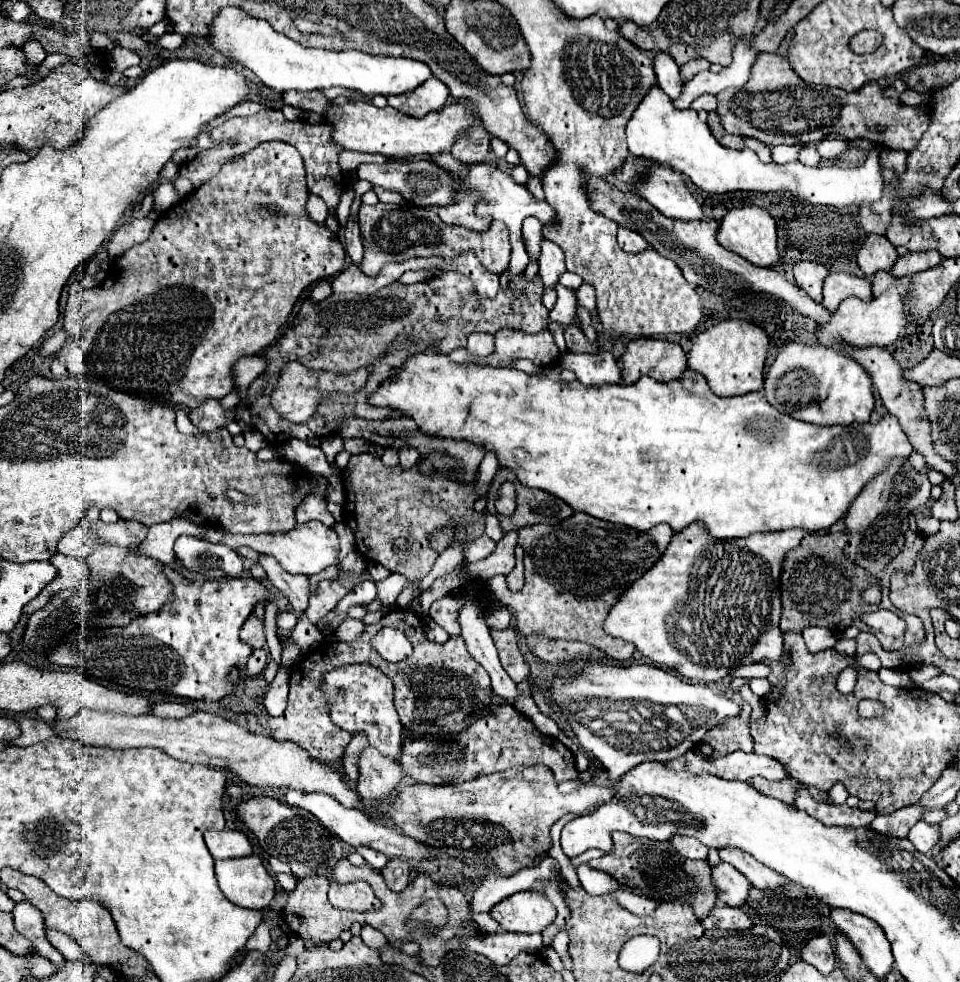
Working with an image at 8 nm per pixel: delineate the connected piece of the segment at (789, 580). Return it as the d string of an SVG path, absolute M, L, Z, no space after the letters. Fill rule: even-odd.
M844 532L840 534L826 534L826 536L804 536L800 546L788 554L788 560L784 562L784 576L782 576L782 632L802 632L808 626L822 626L832 632L842 632L848 626L858 626L862 632L872 632L860 616L866 612L876 612L880 608L894 610L892 602L888 600L888 586L890 586L890 576L896 570L902 568L914 568L918 554L924 546L924 538L908 532L908 540L896 556L892 564L888 564L886 574L880 576L880 582L884 584L884 600L878 606L868 606L860 600L860 592L866 586L866 574L862 568L856 568L852 562L848 562L842 554L844 544L848 542L848 536Z

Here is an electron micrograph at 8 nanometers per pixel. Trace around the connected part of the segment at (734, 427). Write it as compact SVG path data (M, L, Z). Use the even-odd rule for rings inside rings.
M424 352L408 360L404 370L398 372L396 380L388 380L384 386L380 386L372 396L370 404L374 406L390 406L394 410L402 410L406 416L414 418L422 432L434 434L434 436L448 436L456 440L470 440L474 444L482 444L488 452L494 450L498 454L498 462L518 474L518 480L528 488L540 488L544 492L550 492L558 498L562 498L566 504L570 504L574 510L584 510L592 514L594 518L608 520L614 524L624 524L636 530L648 530L660 522L670 524L674 532L686 528L692 522L706 522L708 532L718 538L746 538L754 532L776 532L782 528L804 528L808 532L816 532L827 529L836 524L850 508L854 498L862 492L862 488L880 472L884 472L894 458L906 458L912 452L912 444L908 442L906 434L902 432L898 420L892 414L886 414L878 424L850 424L850 426L818 426L810 422L800 422L790 418L788 414L778 412L774 406L766 402L764 392L750 392L736 398L718 398L710 392L706 380L700 374L694 374L686 370L682 378L674 382L658 382L650 376L640 378L632 386L612 384L612 386L600 386L600 388L586 388L578 380L574 382L562 382L560 380L560 368L544 368L542 376L528 376L516 368L494 368L494 366L476 366L476 364L454 364L446 356ZM772 420L778 420L778 424L772 428Z

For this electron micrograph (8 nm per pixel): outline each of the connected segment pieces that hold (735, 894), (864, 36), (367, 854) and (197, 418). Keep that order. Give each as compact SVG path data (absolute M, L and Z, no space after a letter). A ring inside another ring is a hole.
M720 862L716 868L712 868L714 880L716 880L716 892L718 898L722 898L728 906L744 906L748 900L750 890L754 888L746 876L736 872L732 864Z
M862 30L850 38L850 50L854 54L868 54L880 46L880 34L872 30Z
M356 846L356 852L376 870L382 870L386 866L386 854L380 854L378 850L370 850L368 846Z
M214 398L204 400L204 406L198 408L196 412L190 412L188 416L190 416L192 424L198 426L204 432L212 432L212 430L224 428L224 426L228 426L230 422L236 420L234 408L224 410L222 404L220 404L220 400L214 400Z

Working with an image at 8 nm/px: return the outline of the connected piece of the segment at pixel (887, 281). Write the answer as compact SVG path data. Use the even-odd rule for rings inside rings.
M876 272L874 280L872 280L872 292L882 294L882 290L886 290L886 288L890 288L894 284L898 284L896 276L890 276L890 272Z

